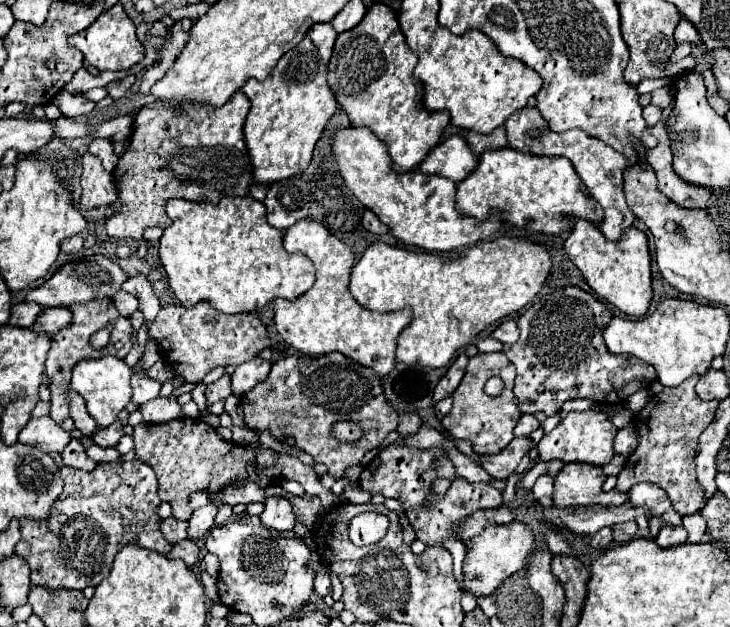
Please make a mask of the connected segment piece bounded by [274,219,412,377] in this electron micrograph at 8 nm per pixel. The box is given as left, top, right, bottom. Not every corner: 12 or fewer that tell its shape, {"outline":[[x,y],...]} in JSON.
{"outline":[[300,219],[284,233],[316,283],[276,299],[294,349],[340,351],[380,377],[412,309],[376,313],[348,291],[352,249]]}

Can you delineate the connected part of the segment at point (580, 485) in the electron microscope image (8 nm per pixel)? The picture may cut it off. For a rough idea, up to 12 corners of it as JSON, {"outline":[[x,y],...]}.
{"outline":[[568,463],[556,477],[554,503],[624,505],[628,493],[602,491],[596,465]]}

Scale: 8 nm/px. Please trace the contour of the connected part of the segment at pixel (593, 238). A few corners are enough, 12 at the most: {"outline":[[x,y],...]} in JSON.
{"outline":[[576,221],[564,250],[600,299],[626,315],[652,301],[648,241],[612,243]]}

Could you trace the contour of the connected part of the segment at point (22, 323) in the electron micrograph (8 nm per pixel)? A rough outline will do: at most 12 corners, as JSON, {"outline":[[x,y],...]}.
{"outline":[[38,303],[12,307],[10,325],[32,327],[44,307]]}

